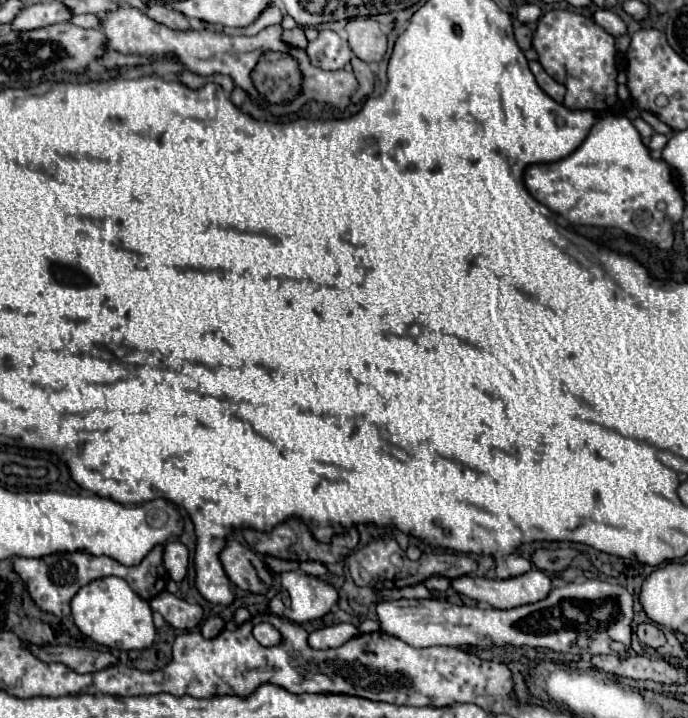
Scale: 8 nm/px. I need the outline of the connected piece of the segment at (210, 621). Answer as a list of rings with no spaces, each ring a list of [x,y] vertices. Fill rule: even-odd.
[[[215,616],[215,618],[207,618],[205,622],[203,622],[203,626],[201,626],[201,634],[205,636],[205,638],[215,638],[221,630],[224,629],[225,622],[219,618],[219,616]]]

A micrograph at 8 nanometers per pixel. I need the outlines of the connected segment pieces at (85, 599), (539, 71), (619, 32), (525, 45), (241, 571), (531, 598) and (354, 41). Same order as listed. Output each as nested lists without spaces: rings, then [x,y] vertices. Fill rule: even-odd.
[[[99,578],[97,582],[89,582],[89,586],[83,586],[73,596],[71,616],[75,626],[85,636],[109,648],[119,648],[121,644],[121,650],[141,650],[151,646],[155,640],[155,626],[149,602],[137,598],[137,594],[133,594],[123,578]]]
[[[529,62],[529,68],[531,68],[531,72],[535,74],[537,84],[539,84],[555,102],[563,102],[563,98],[565,98],[565,86],[561,86],[559,82],[555,82],[555,80],[543,70],[543,66],[541,66],[539,62]]]
[[[595,10],[593,14],[591,14],[591,18],[601,26],[601,28],[605,28],[611,36],[615,36],[615,38],[619,38],[619,36],[623,36],[623,34],[627,34],[627,24],[617,16],[617,14],[613,14],[611,10]]]
[[[519,24],[515,28],[515,40],[517,40],[521,50],[529,50],[531,48],[531,36],[533,36],[533,32],[531,32],[531,28],[527,24]]]
[[[227,540],[219,558],[225,574],[239,588],[251,590],[255,594],[265,594],[269,590],[271,574],[267,566],[253,550],[243,546],[239,540]]]
[[[533,568],[509,580],[461,576],[451,580],[451,588],[477,602],[489,602],[493,608],[517,608],[545,598],[551,590],[551,578]]]
[[[353,18],[345,26],[347,40],[357,58],[365,62],[379,62],[387,50],[387,36],[373,18]]]

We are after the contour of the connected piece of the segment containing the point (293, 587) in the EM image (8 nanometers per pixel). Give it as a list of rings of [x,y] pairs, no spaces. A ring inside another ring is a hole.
[[[299,570],[285,572],[281,590],[271,598],[267,612],[301,624],[325,616],[337,600],[337,590],[325,580]]]

